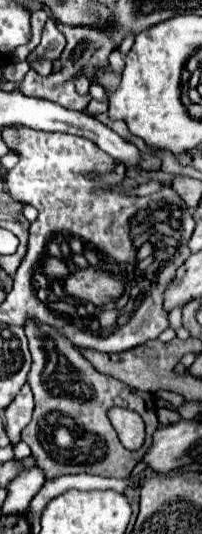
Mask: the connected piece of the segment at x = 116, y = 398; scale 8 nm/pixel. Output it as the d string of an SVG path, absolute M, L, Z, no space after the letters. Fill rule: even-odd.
M30 321L26 325L28 347L32 353L32 369L28 373L28 383L34 393L34 413L32 421L22 429L22 441L32 449L36 465L44 471L46 481L60 475L90 473L102 477L128 477L134 465L140 461L150 445L152 433L158 429L156 419L156 397L130 389L110 375L98 373L80 349L74 347L66 337L56 333L48 325ZM124 407L136 411L146 423L146 441L138 451L126 451L118 441L114 427L108 423L108 409Z

